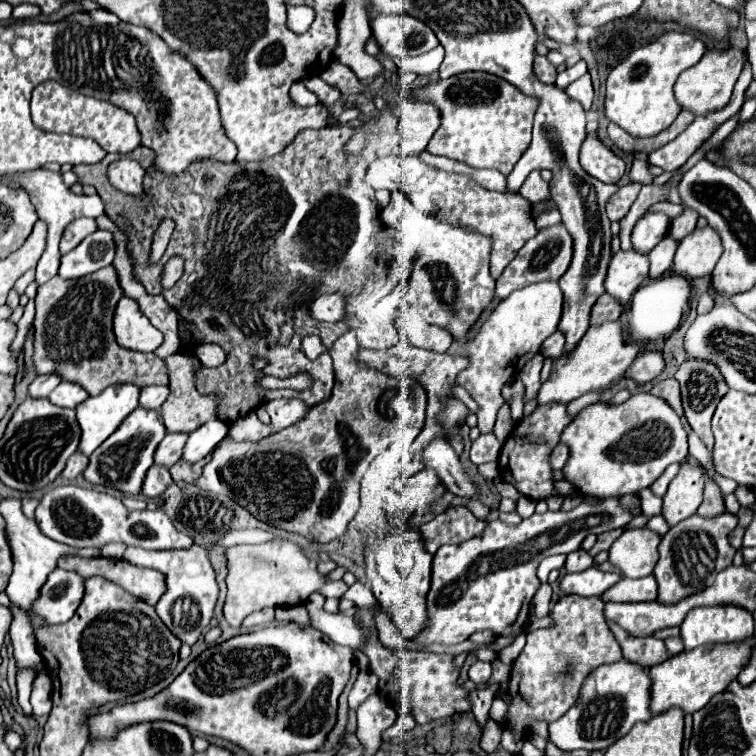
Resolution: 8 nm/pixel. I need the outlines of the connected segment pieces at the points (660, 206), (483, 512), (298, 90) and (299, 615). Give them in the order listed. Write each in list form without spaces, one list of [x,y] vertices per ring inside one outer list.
[[[656,203],[652,205],[647,212],[662,211],[672,219],[674,215],[680,215],[684,211],[682,205],[674,205],[674,203]]]
[[[457,497],[452,501],[452,505],[450,505],[450,507],[455,507],[458,505],[468,507],[470,511],[472,511],[472,513],[481,520],[484,520],[490,512],[489,508],[482,505],[482,503],[480,503],[478,500]]]
[[[294,83],[292,87],[290,87],[290,101],[294,103],[294,105],[298,105],[298,107],[308,107],[308,105],[316,105],[318,103],[318,97],[314,95],[314,93],[310,93],[306,87],[304,87],[304,83]]]
[[[282,606],[275,609],[275,621],[277,623],[295,622],[302,623],[307,618],[304,606]]]

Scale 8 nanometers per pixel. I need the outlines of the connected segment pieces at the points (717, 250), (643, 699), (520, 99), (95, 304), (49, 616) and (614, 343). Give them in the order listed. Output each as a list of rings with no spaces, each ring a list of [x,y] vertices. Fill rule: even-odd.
[[[712,227],[694,229],[678,243],[672,273],[688,281],[708,277],[714,271],[720,255],[722,255],[722,243],[716,231]]]
[[[620,659],[612,665],[598,667],[588,675],[588,679],[584,679],[578,701],[548,727],[550,741],[564,751],[608,749],[612,743],[624,737],[636,723],[646,723],[651,719],[650,685],[646,669],[636,663]]]
[[[468,71],[438,79],[436,83],[416,87],[412,99],[432,103],[440,111],[440,127],[426,147],[432,155],[458,159],[478,169],[498,169],[502,175],[508,175],[530,145],[532,119],[538,101],[496,75]]]
[[[112,265],[86,275],[84,279],[78,281],[62,281],[58,275],[46,281],[44,285],[38,287],[36,295],[36,317],[34,317],[34,371],[36,375],[50,375],[56,373],[62,381],[70,381],[86,389],[88,395],[98,395],[110,385],[122,385],[122,383],[132,383],[136,387],[148,387],[148,385],[164,385],[168,383],[166,379],[166,367],[164,361],[158,359],[154,353],[136,353],[122,349],[112,333],[112,315],[114,307],[122,297],[122,289],[116,279],[116,271]]]
[[[54,569],[42,585],[32,611],[46,623],[68,621],[84,595],[84,579],[78,573]]]
[[[620,321],[602,323],[600,327],[590,327],[570,353],[562,353],[558,359],[554,359],[550,377],[548,381],[542,383],[538,391],[538,405],[550,405],[550,403],[566,405],[572,399],[582,397],[584,393],[606,389],[620,375],[626,373],[626,369],[630,367],[638,351],[640,351],[640,345],[626,341]]]

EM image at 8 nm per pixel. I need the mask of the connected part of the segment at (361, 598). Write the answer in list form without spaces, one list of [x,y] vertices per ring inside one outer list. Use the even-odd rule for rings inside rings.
[[[356,581],[356,583],[344,593],[344,597],[346,597],[346,599],[352,599],[356,607],[372,609],[372,607],[378,605],[378,602],[374,599],[374,595],[372,595],[372,591],[370,591],[370,587],[368,587],[366,583],[362,583],[362,581]]]

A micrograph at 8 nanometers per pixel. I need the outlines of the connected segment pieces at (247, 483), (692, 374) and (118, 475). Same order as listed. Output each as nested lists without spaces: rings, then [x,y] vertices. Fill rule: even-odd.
[[[350,329],[339,337],[329,349],[333,359],[334,387],[332,395],[322,403],[308,409],[306,417],[278,433],[272,433],[260,441],[234,441],[226,435],[212,451],[212,459],[204,465],[202,475],[196,479],[196,487],[234,499],[240,507],[250,511],[258,521],[276,529],[298,533],[308,541],[328,543],[346,531],[346,525],[360,507],[360,481],[372,463],[372,459],[384,451],[394,439],[402,435],[404,443],[412,443],[424,423],[428,397],[422,395],[420,383],[412,377],[394,379],[378,369],[354,358],[361,349],[355,331]],[[302,463],[310,473],[302,473]]]
[[[698,359],[684,361],[684,363],[680,365],[680,369],[678,369],[678,373],[676,373],[674,377],[678,379],[680,389],[682,389],[682,405],[684,405],[684,415],[686,415],[686,419],[688,419],[690,427],[694,429],[694,433],[702,439],[702,443],[706,445],[706,449],[708,449],[708,451],[710,451],[710,455],[712,455],[712,451],[714,451],[714,435],[712,435],[712,431],[710,431],[710,419],[712,419],[712,415],[714,415],[714,409],[716,409],[718,401],[720,401],[720,399],[724,397],[724,393],[728,391],[728,385],[724,383],[724,379],[722,379],[720,371],[716,371],[716,367],[712,367],[712,363],[704,363],[704,361],[698,361]]]
[[[136,409],[124,423],[90,455],[90,463],[84,471],[84,479],[94,485],[106,485],[114,487],[128,495],[140,495],[142,483],[146,477],[146,471],[152,467],[152,455],[156,449],[156,443],[164,439],[164,423],[160,423],[158,411],[148,409]]]

